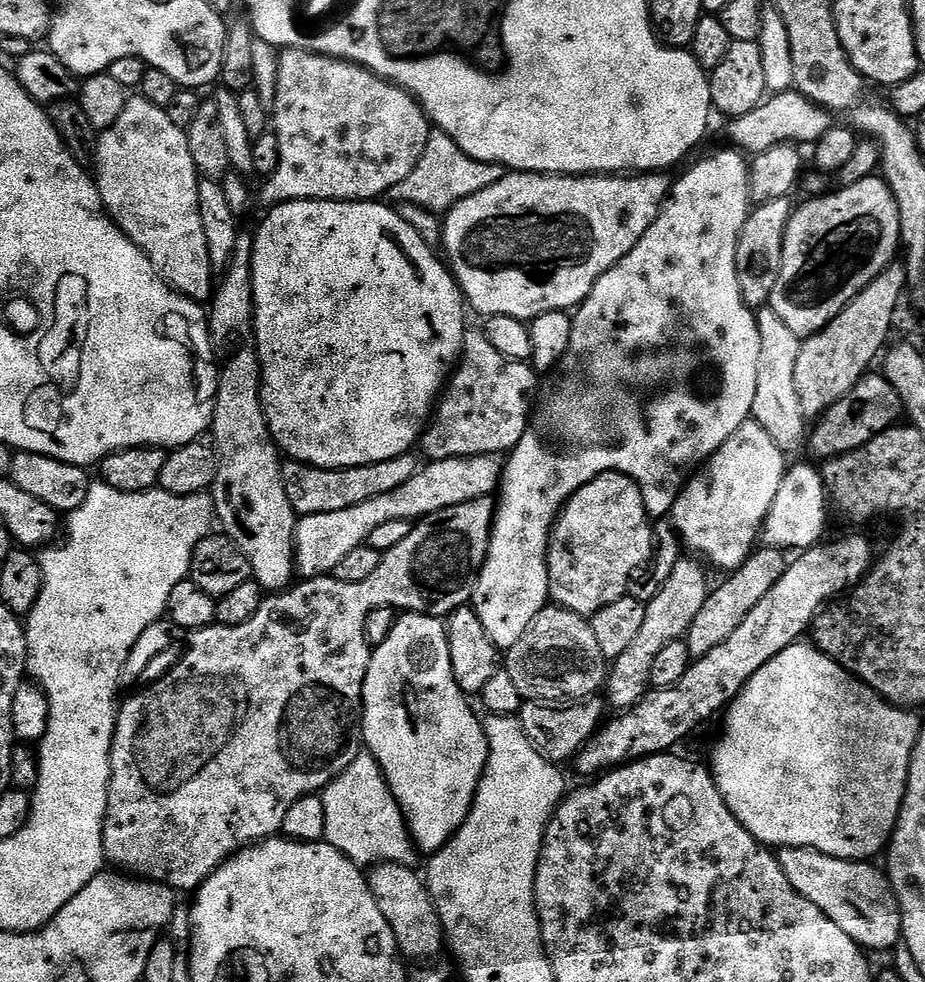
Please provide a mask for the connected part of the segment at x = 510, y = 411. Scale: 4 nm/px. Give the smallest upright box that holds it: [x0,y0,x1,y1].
[418,327,538,461]

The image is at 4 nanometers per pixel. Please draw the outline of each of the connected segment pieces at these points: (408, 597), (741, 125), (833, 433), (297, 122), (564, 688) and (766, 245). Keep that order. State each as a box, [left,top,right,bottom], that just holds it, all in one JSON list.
[[104,499,494,893],[727,90,834,154],[806,374,905,462],[260,48,430,206],[506,606,609,706],[736,198,794,310]]

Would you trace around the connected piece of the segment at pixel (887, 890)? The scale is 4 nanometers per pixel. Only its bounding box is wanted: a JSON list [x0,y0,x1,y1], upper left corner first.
[779,848,901,950]

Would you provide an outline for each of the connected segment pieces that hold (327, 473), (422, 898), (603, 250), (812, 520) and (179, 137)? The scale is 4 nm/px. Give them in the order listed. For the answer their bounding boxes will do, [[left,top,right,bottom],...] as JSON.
[[280,454,418,517],[367,864,446,960],[443,171,673,322],[763,464,830,550],[94,95,214,301]]

